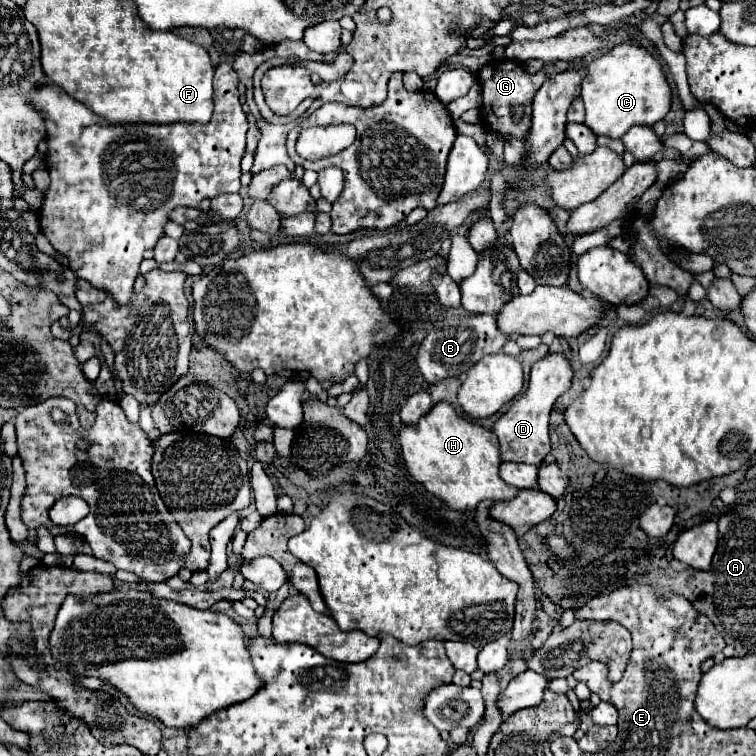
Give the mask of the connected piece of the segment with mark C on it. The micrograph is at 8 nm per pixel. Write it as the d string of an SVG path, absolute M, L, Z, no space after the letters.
M625 42L615 46L613 50L605 52L599 58L593 58L587 62L587 76L581 84L581 98L585 102L585 126L593 130L597 136L607 136L607 138L621 138L631 126L653 126L665 114L669 112L671 104L671 90L669 84L661 72L661 62L647 52L643 46L635 42Z

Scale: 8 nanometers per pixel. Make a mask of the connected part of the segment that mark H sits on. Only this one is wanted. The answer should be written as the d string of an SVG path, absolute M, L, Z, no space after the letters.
M439 402L425 418L421 418L421 422L417 422L417 426L403 428L399 444L409 474L431 494L441 498L451 510L471 512L483 500L507 502L517 496L519 488L509 486L499 476L501 454L495 434L479 424L459 418L451 404Z

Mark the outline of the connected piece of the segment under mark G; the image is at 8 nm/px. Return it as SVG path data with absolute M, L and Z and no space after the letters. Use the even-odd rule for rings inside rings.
M497 60L497 62L491 62L487 66L483 66L479 70L479 84L481 84L481 90L483 90L483 108L481 108L481 120L483 124L487 126L487 130L491 132L497 132L499 136L503 138L525 138L525 130L529 130L529 110L531 110L531 100L535 96L535 92L541 88L541 84L551 78L553 74L557 72L563 72L567 70L567 62L557 62L557 64L549 64L549 66L543 66L537 74L529 74L521 68L519 62L515 60ZM521 106L525 112L523 112L523 118L519 122L513 120L511 116L511 110Z

